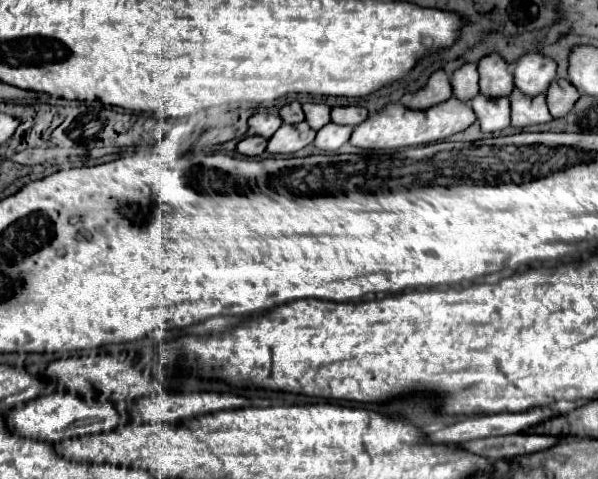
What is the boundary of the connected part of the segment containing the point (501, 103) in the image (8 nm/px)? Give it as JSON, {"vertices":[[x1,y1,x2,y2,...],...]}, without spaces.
{"vertices":[[482,93,470,99,470,107,474,109,482,131,492,133,506,129,510,125,510,99,508,97,496,97,488,99]]}

